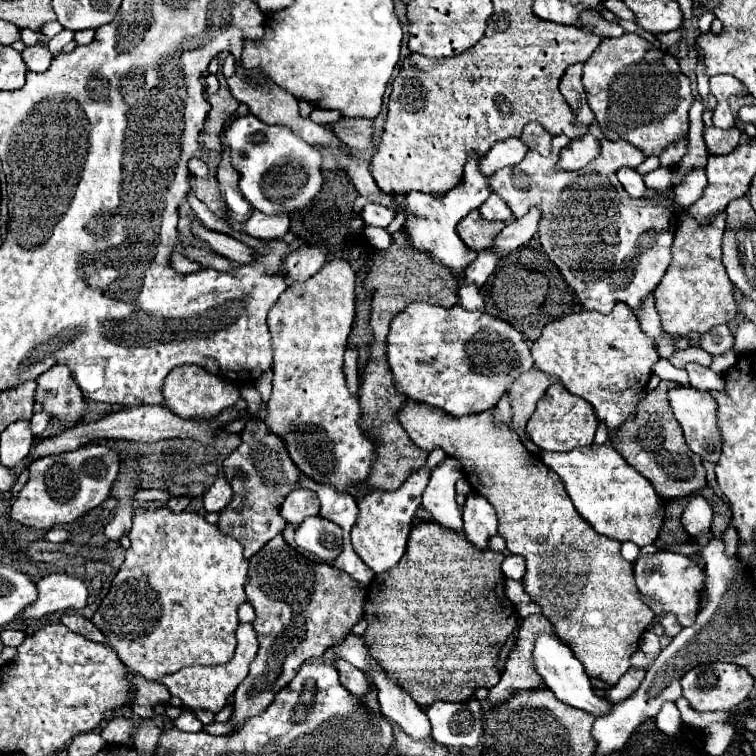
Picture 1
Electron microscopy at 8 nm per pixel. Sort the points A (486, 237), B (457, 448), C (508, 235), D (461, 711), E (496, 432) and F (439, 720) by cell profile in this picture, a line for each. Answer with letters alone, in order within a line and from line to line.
A
B E
C
D F

